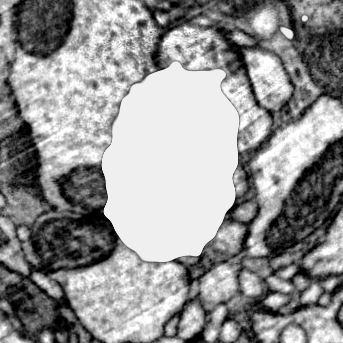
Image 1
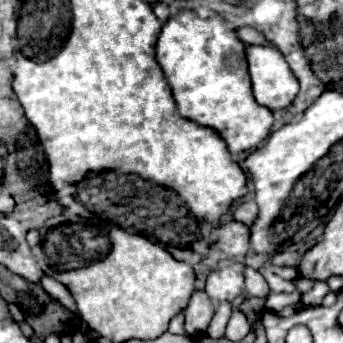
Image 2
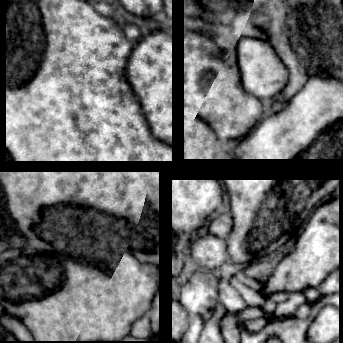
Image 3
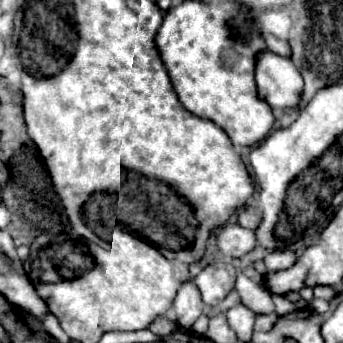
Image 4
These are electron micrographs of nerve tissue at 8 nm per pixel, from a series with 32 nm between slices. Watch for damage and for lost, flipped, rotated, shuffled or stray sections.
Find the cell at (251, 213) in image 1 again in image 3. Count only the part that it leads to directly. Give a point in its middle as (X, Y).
(219, 229)

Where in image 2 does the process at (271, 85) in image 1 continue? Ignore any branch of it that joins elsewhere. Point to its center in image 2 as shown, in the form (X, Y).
(275, 84)

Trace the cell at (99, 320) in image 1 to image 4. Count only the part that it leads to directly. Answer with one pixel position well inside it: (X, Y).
(124, 281)

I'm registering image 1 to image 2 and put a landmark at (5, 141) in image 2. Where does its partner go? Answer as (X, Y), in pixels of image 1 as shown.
(0, 141)

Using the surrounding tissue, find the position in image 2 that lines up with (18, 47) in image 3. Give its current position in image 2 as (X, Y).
(47, 22)

